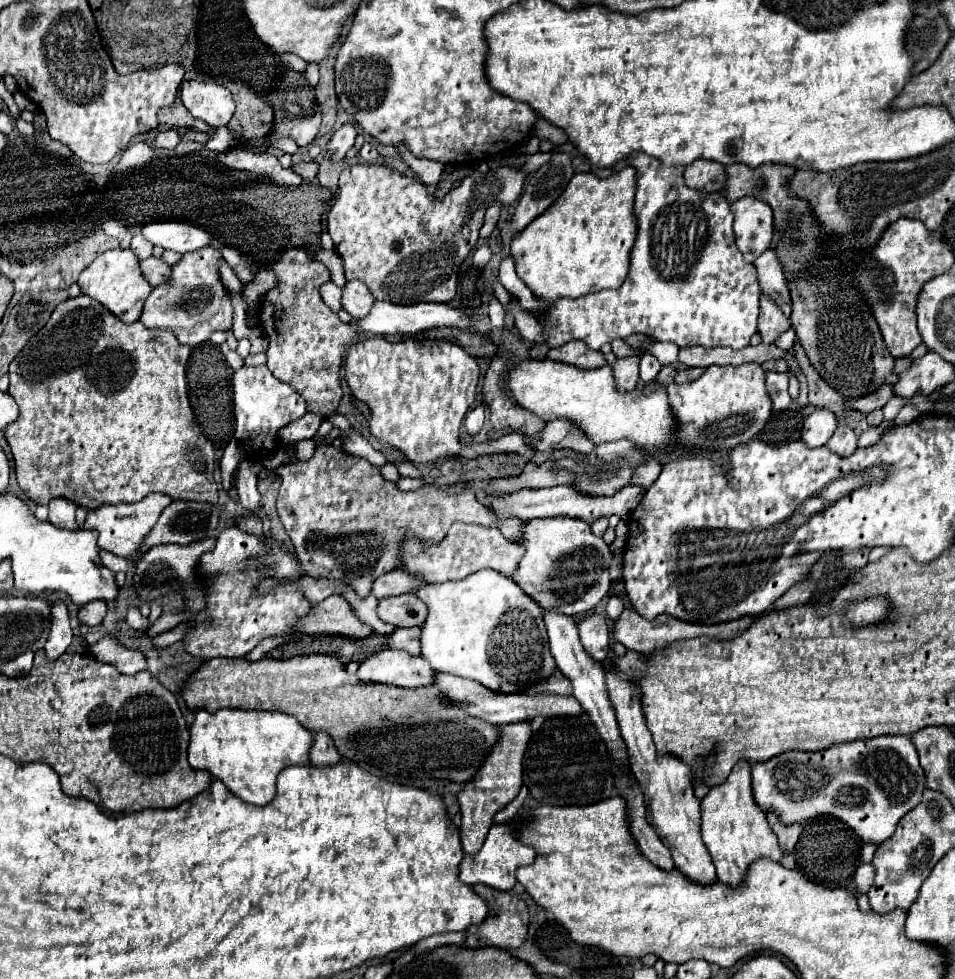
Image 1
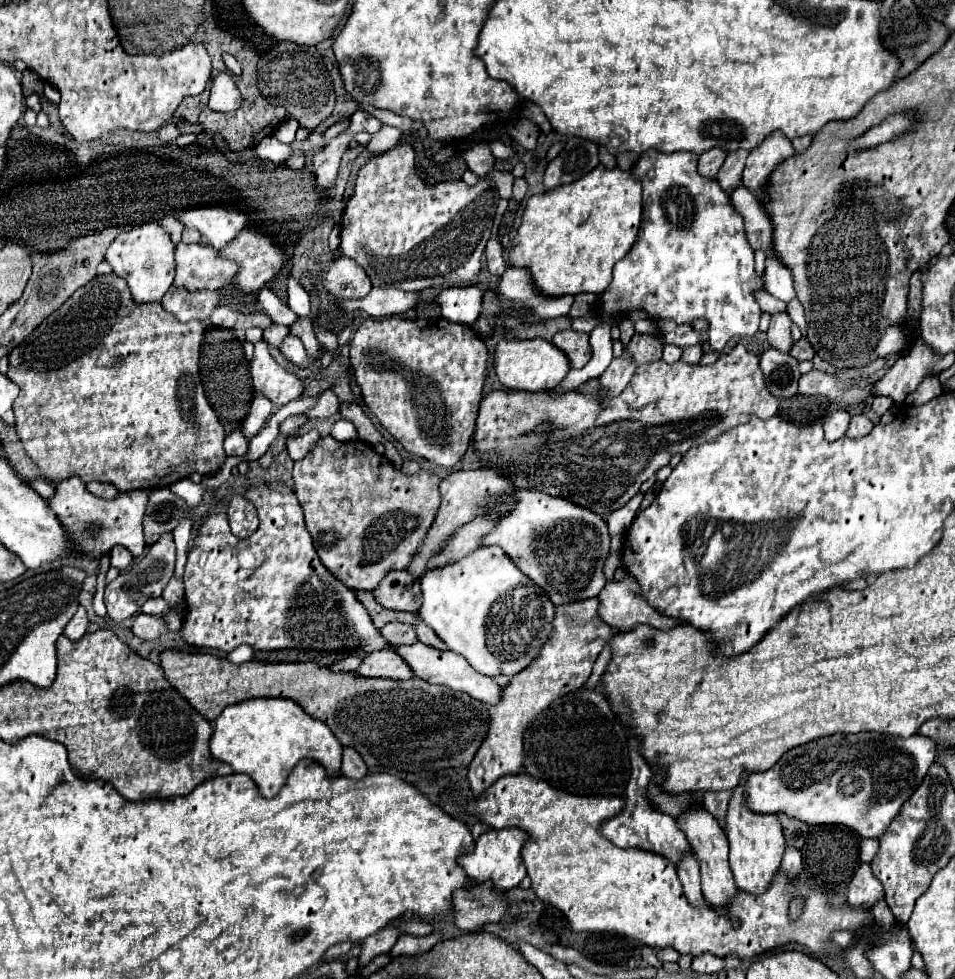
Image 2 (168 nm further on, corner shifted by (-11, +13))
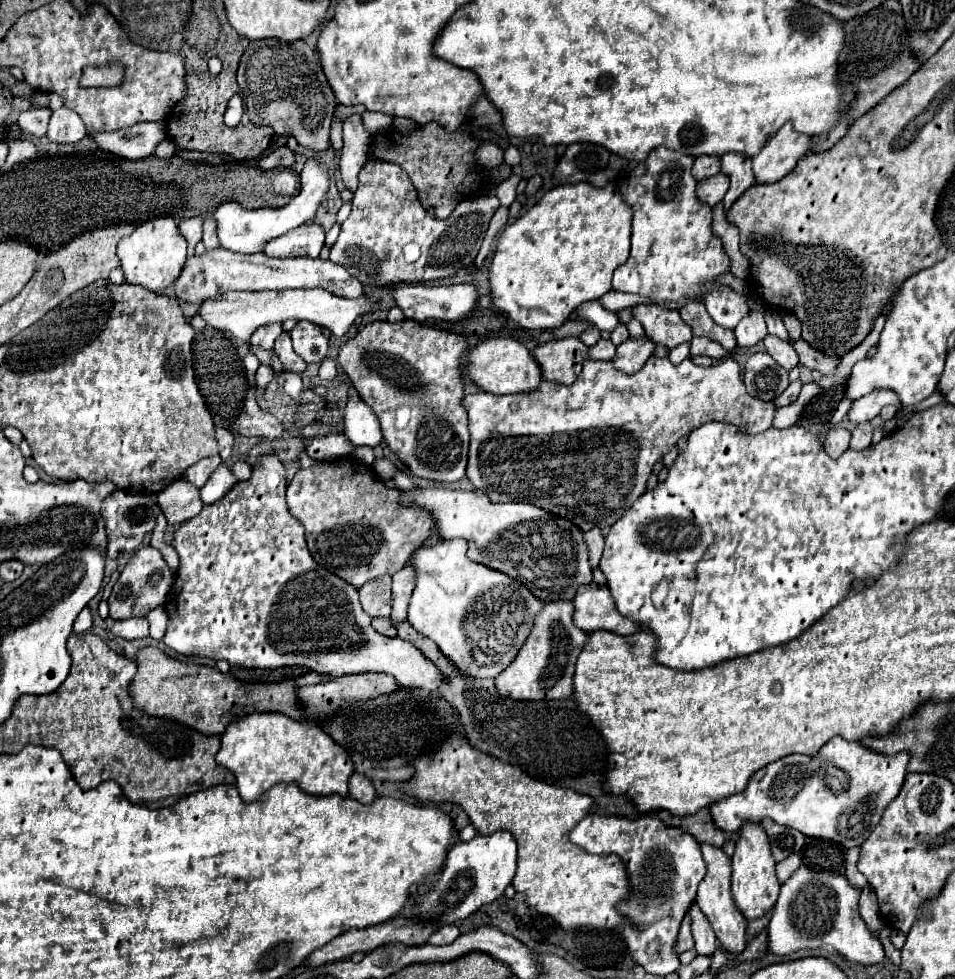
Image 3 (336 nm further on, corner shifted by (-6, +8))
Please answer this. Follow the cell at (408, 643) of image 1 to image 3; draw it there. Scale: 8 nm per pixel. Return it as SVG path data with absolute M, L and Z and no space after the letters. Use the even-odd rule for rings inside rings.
M377 617L377 619L373 619L373 629L377 631L377 633L383 633L383 635L387 635L387 637L397 637L397 629L395 629L395 625L391 623L391 619L387 619L387 617Z

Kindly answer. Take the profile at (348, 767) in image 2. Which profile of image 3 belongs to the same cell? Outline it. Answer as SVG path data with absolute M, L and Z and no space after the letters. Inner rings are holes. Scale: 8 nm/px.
M355 773L355 775L349 779L349 795L351 795L353 799L357 799L359 803L365 803L365 805L373 803L373 799L377 797L373 783L371 783L367 777L359 775L359 773Z

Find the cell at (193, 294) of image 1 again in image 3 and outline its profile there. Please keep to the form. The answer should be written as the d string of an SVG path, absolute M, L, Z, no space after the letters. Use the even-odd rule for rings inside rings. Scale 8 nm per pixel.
M309 223L301 225L273 241L269 241L263 249L269 257L311 257L317 259L321 245L325 245L325 231L321 225Z

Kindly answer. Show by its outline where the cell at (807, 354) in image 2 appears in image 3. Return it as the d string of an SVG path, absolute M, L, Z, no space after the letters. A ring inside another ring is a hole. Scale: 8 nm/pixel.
M803 339L795 341L793 343L797 355L799 355L799 361L801 365L813 369L813 371L819 371L823 375L833 375L835 369L839 367L839 361L841 357L831 357L831 355L825 355L823 351L817 351L815 347L811 347L809 343L805 343Z

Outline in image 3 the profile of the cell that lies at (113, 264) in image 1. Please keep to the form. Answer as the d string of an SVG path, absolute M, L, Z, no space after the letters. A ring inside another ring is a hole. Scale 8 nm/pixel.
M153 217L147 223L141 223L129 237L123 237L119 241L117 255L127 283L141 285L149 291L159 293L181 275L185 267L185 249L187 239L181 235L177 221L173 217Z

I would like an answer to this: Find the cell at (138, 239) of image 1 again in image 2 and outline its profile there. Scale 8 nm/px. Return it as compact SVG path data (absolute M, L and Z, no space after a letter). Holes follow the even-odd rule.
M166 216L166 218L162 218L160 220L160 226L170 234L170 240L174 242L174 244L178 244L180 242L180 234L182 234L182 224L174 218L174 216Z

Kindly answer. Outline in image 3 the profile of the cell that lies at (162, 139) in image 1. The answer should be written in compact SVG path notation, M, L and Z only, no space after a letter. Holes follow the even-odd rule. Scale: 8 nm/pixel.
M137 123L133 127L117 129L111 133L95 133L91 139L97 143L99 149L137 161L149 157L157 143L165 139L163 123Z

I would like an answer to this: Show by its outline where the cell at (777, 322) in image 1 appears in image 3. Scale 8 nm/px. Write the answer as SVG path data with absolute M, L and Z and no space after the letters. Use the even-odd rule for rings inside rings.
M767 335L767 337L763 339L763 343L765 343L767 353L769 353L783 369L791 371L793 367L799 367L799 357L797 357L797 353L795 353L795 349L793 349L793 345L791 345L789 341L783 341L783 339L779 339L779 337Z

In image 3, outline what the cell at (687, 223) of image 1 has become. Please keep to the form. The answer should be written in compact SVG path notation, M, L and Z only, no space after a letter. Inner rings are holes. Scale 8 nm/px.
M657 147L649 153L645 161L631 161L627 169L623 169L617 175L617 189L621 191L623 201L633 211L631 221L631 257L625 265L615 269L613 275L613 289L621 293L635 293L643 297L653 297L655 301L683 301L689 295L701 295L711 315L711 319L727 329L735 329L737 323L749 313L745 295L735 293L731 287L713 287L709 289L707 283L711 283L719 273L727 273L731 269L729 257L723 251L721 239L717 239L711 231L711 207L703 205L695 197L695 179L691 175L695 157L669 151L665 147Z

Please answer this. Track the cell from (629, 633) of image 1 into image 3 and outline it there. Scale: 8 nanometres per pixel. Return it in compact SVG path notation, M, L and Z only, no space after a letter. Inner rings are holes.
M587 583L579 587L573 599L573 607L575 607L573 623L583 631L605 629L617 635L629 635L639 629L637 623L633 627L633 621L629 621L627 617L621 617L615 611L615 603L607 585Z

